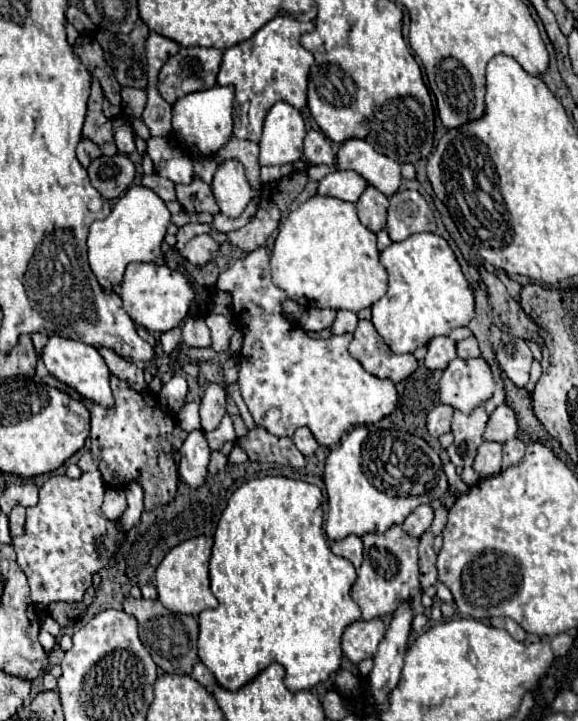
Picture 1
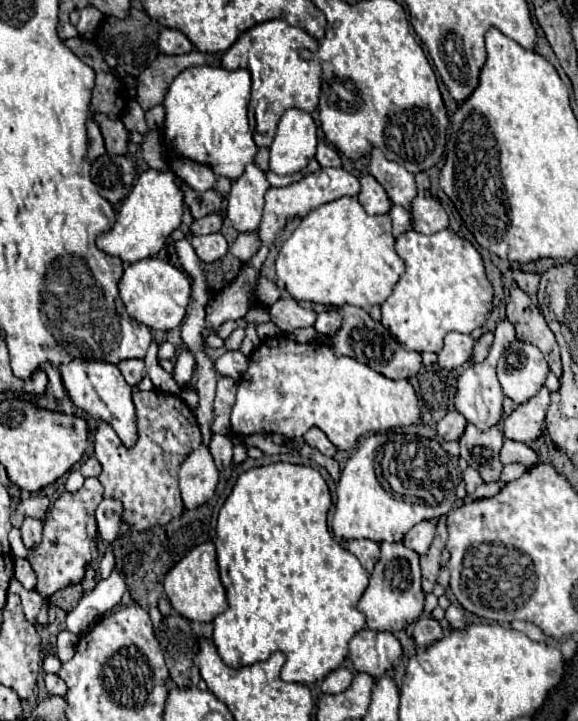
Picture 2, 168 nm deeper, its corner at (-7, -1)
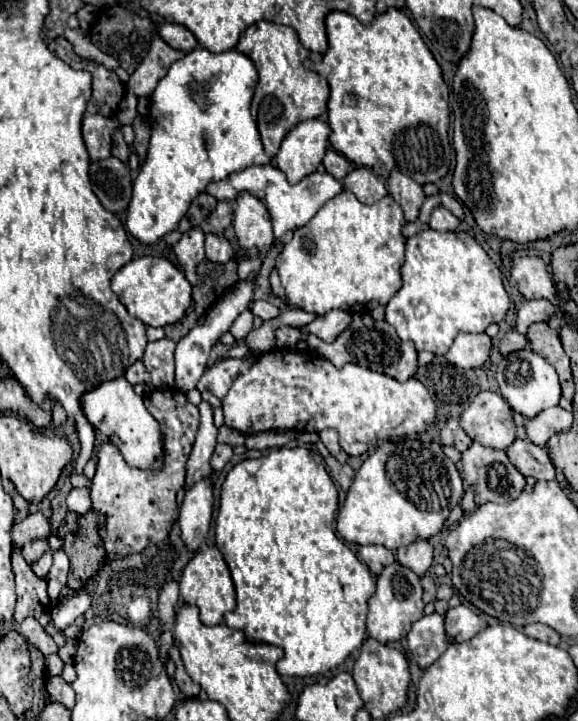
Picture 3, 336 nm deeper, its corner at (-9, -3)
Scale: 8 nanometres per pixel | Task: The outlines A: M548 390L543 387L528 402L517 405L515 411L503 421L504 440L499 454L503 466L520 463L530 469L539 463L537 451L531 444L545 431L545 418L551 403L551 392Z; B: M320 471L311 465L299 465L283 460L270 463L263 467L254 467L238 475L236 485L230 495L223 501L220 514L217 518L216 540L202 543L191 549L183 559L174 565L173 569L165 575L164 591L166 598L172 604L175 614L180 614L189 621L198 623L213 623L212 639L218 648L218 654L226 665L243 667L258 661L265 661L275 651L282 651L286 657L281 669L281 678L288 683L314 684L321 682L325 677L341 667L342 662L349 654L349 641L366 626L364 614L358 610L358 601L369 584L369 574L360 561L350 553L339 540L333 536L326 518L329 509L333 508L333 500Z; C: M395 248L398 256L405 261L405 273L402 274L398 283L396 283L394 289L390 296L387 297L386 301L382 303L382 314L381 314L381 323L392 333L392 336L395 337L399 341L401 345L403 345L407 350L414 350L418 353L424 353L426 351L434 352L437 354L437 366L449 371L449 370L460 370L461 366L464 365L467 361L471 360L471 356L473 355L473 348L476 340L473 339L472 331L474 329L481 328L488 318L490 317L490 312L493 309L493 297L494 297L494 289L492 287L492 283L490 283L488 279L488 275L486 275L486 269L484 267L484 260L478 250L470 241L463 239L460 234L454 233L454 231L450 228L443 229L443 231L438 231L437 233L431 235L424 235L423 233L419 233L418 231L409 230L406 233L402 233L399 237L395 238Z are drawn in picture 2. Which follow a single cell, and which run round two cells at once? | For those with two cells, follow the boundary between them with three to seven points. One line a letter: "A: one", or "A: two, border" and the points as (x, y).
A: two, border (504, 438), (520, 440), (530, 446)
B: two, border (214, 541), (218, 574), (225, 588), (228, 606), (213, 622)
C: two, border (469, 334), (456, 331), (448, 332), (444, 336), (442, 347), (437, 354)

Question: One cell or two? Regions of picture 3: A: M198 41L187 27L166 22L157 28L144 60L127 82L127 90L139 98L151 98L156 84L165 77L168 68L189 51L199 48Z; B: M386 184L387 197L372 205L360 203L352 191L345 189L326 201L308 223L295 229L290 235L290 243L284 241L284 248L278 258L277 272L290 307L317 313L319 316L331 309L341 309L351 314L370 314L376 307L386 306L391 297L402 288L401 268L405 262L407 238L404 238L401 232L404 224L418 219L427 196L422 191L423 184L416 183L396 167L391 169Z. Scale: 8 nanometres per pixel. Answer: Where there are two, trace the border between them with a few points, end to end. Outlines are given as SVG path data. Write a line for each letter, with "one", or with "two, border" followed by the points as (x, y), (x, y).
A: two, border (156, 34), (168, 45), (187, 53)
B: two, border (389, 193), (401, 208), (403, 217), (407, 221)

